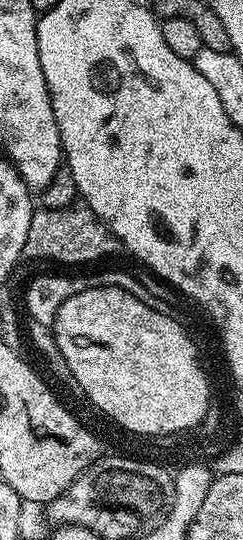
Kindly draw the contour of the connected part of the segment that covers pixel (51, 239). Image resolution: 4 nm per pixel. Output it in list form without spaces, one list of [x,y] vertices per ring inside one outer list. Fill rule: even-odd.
[[[75,202],[73,204],[69,204],[66,208],[61,208],[60,210],[52,210],[51,208],[39,207],[37,211],[34,213],[34,217],[32,218],[32,222],[28,226],[28,242],[24,242],[24,253],[27,257],[31,256],[34,260],[55,260],[55,265],[58,266],[66,266],[62,264],[90,264],[93,260],[102,260],[105,256],[110,256],[114,251],[119,251],[120,245],[118,239],[114,237],[110,233],[110,228],[103,220],[97,216],[95,212],[93,212],[90,207],[87,206],[85,202]]]

